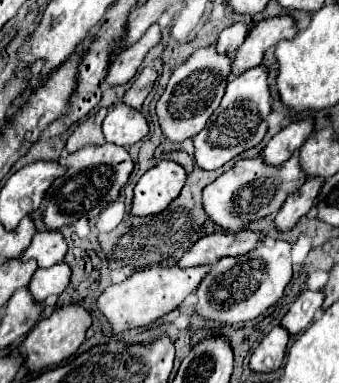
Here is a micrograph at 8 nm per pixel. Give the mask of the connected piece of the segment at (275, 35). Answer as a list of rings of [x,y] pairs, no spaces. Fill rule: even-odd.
[[[276,17],[276,19],[264,19],[262,23],[258,23],[246,37],[244,45],[236,51],[234,59],[232,59],[232,73],[230,73],[230,81],[238,75],[242,75],[244,71],[258,67],[262,63],[264,53],[278,45],[282,39],[290,39],[296,35],[296,25],[292,21],[292,17]]]

